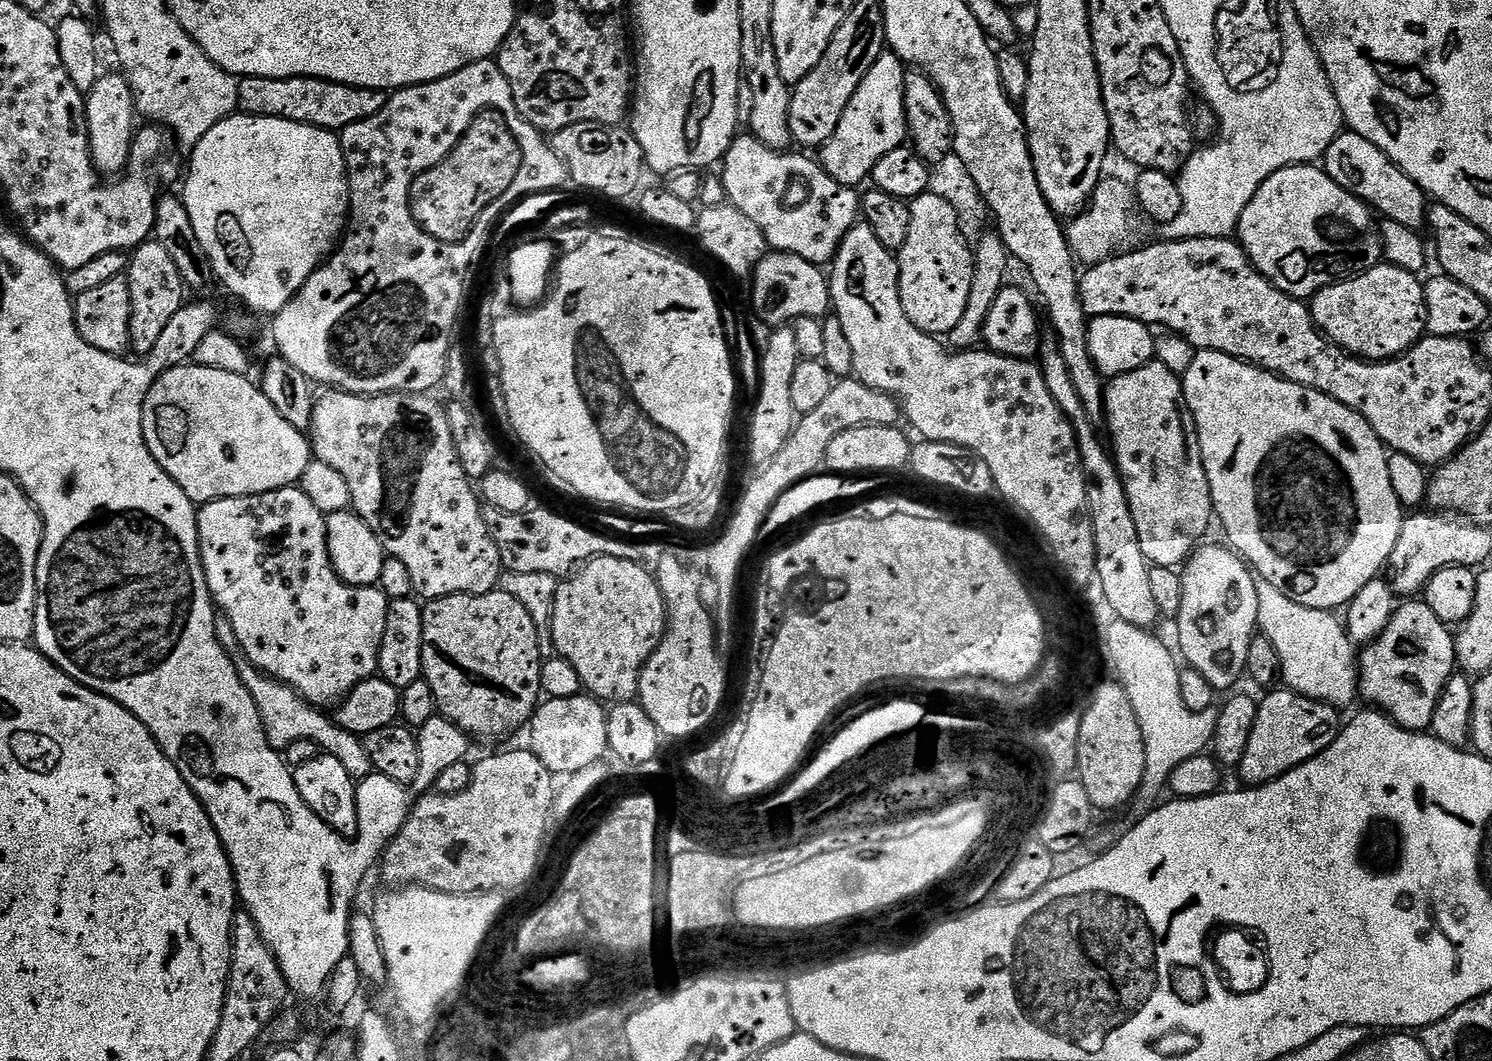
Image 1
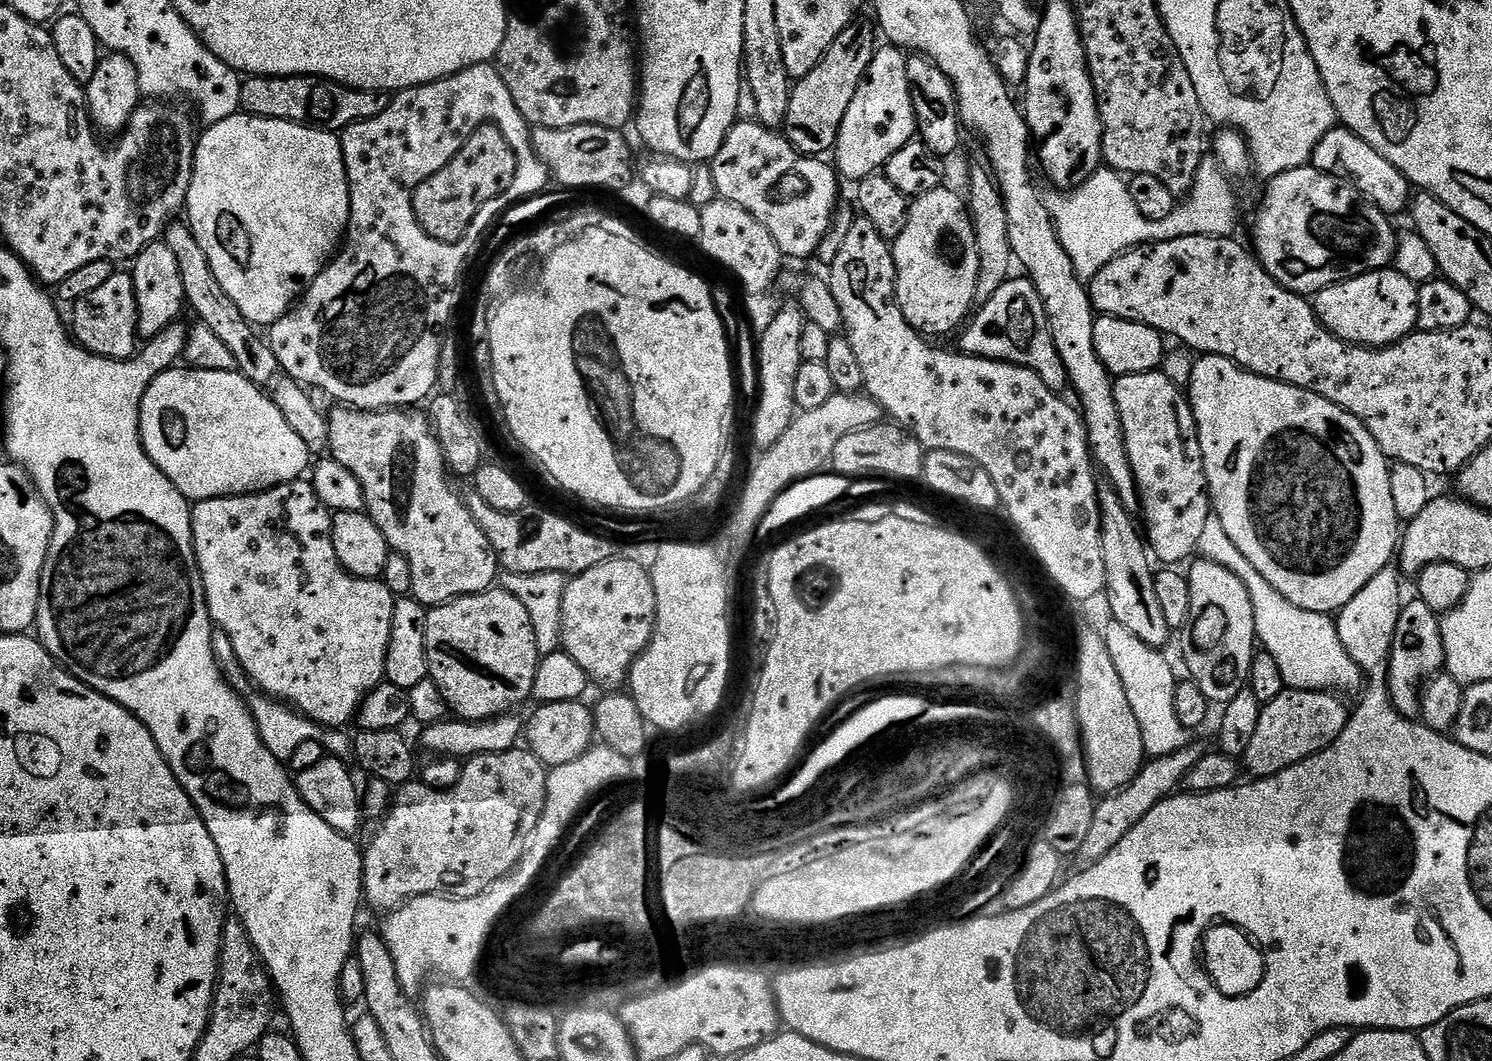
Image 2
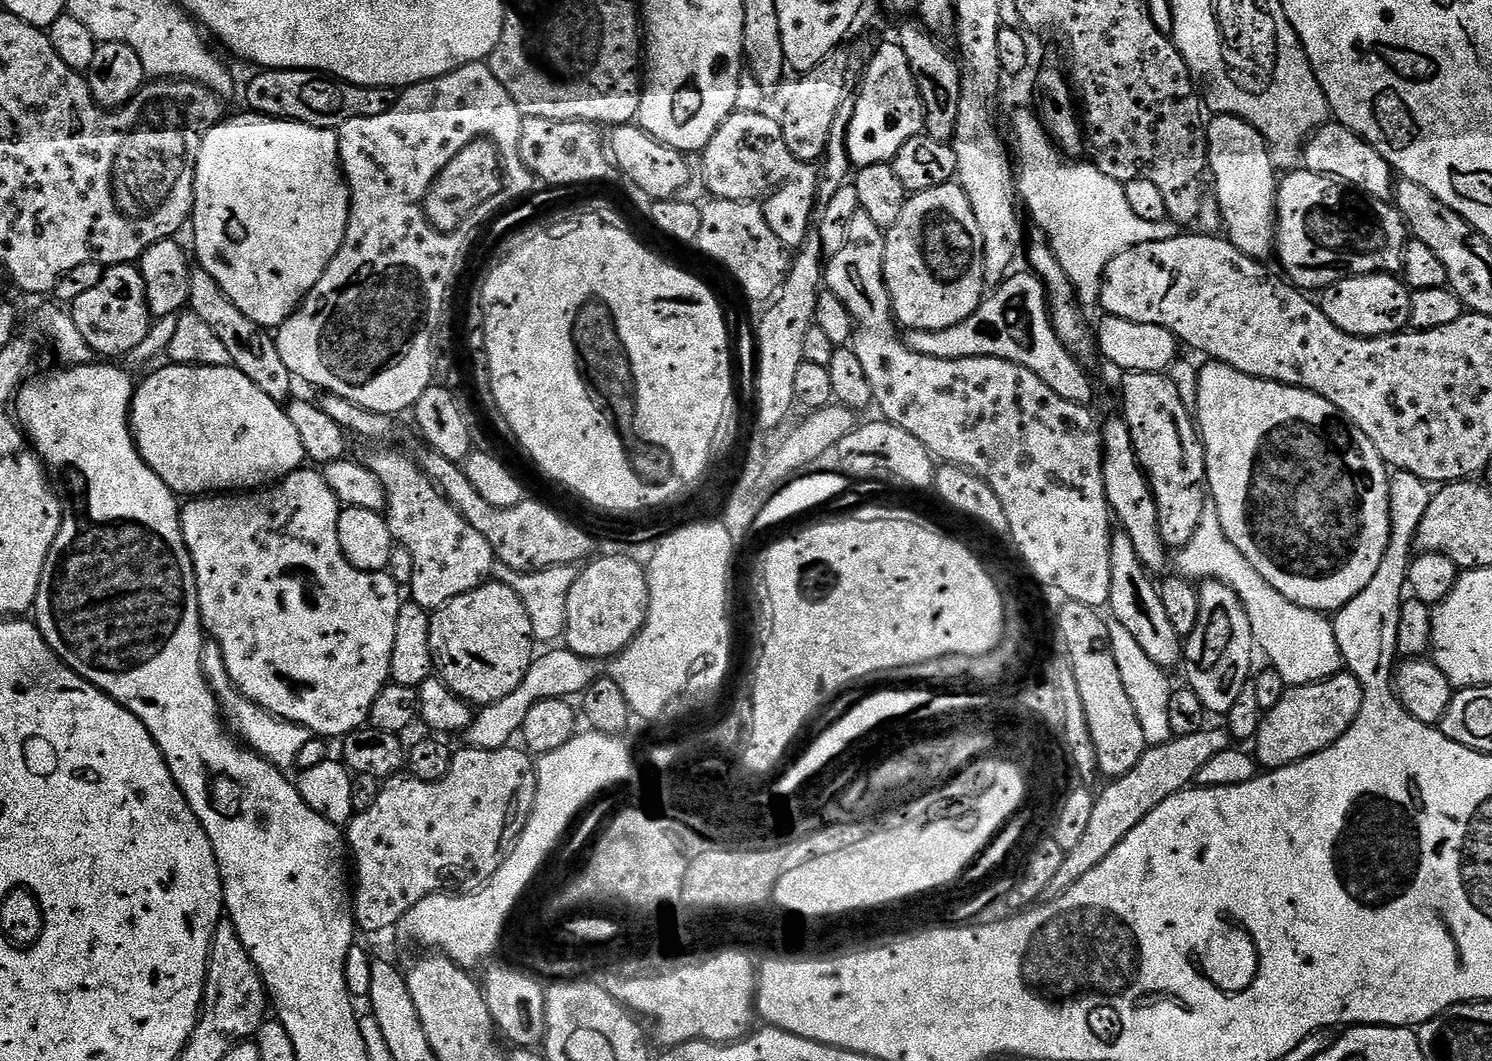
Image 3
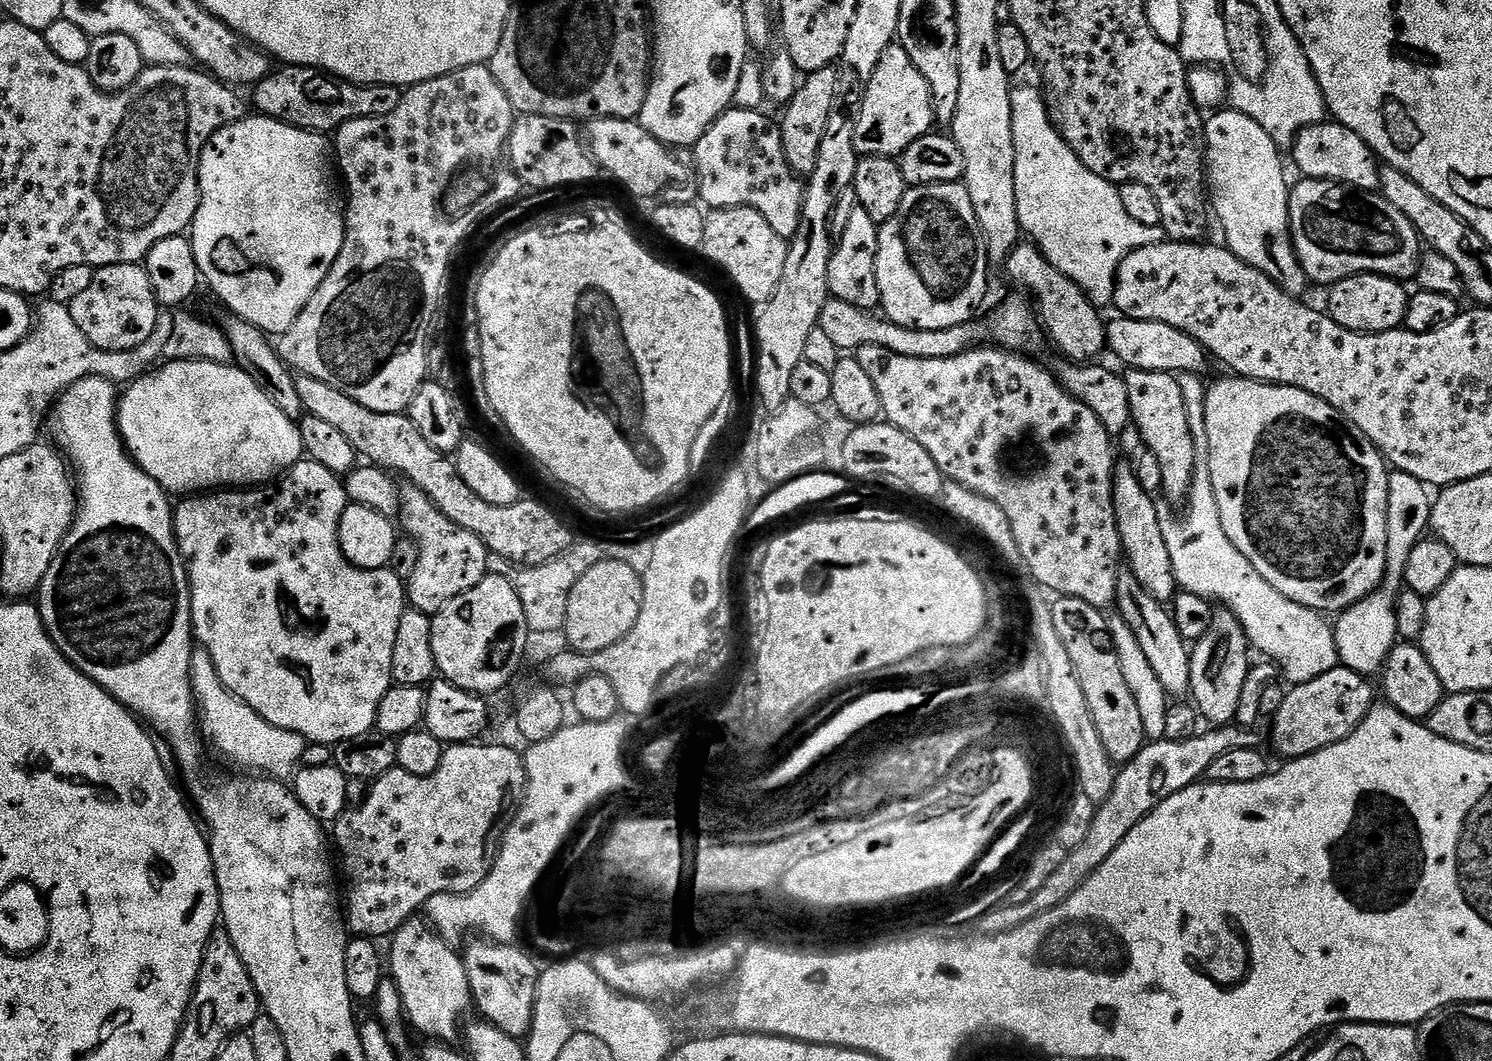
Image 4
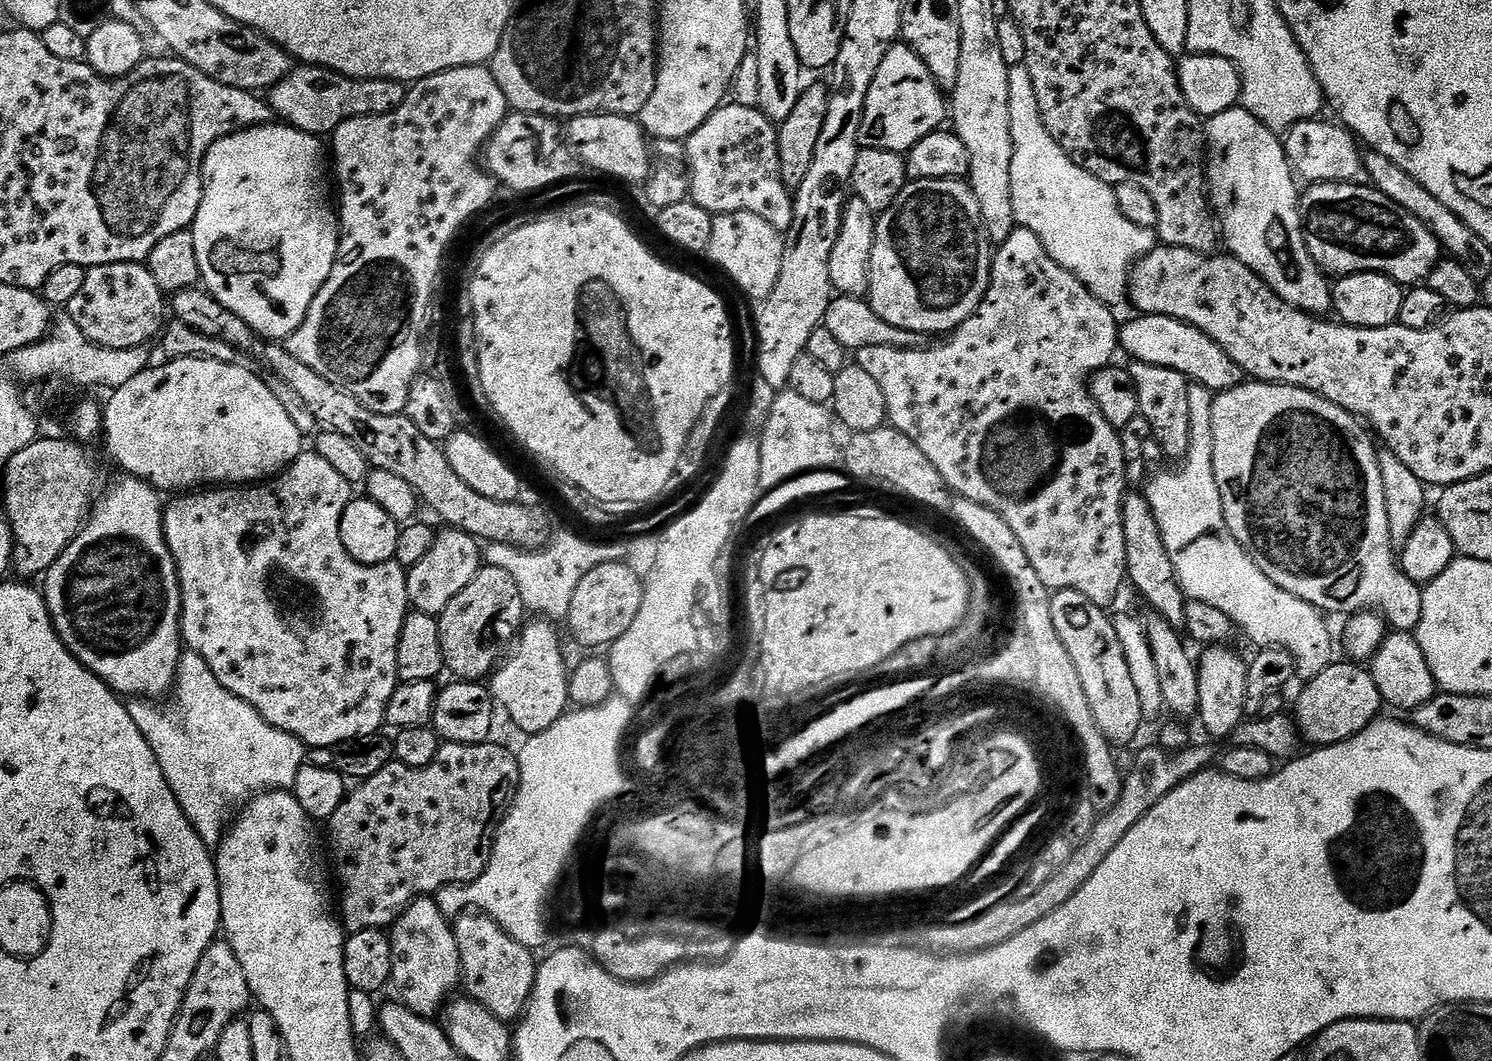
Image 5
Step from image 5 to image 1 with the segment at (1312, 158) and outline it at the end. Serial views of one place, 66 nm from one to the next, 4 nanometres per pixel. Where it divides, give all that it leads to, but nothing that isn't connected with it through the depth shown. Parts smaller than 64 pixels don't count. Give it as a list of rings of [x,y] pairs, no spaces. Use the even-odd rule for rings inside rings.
[[[1351,130],[1341,132],[1324,151],[1322,167],[1327,176],[1338,182],[1338,186],[1363,200],[1383,219],[1402,222],[1402,226],[1417,230],[1425,225],[1430,207],[1429,197],[1416,185],[1414,178],[1407,176],[1393,160],[1386,158],[1386,154],[1378,150],[1374,142],[1366,142],[1362,134]]]

